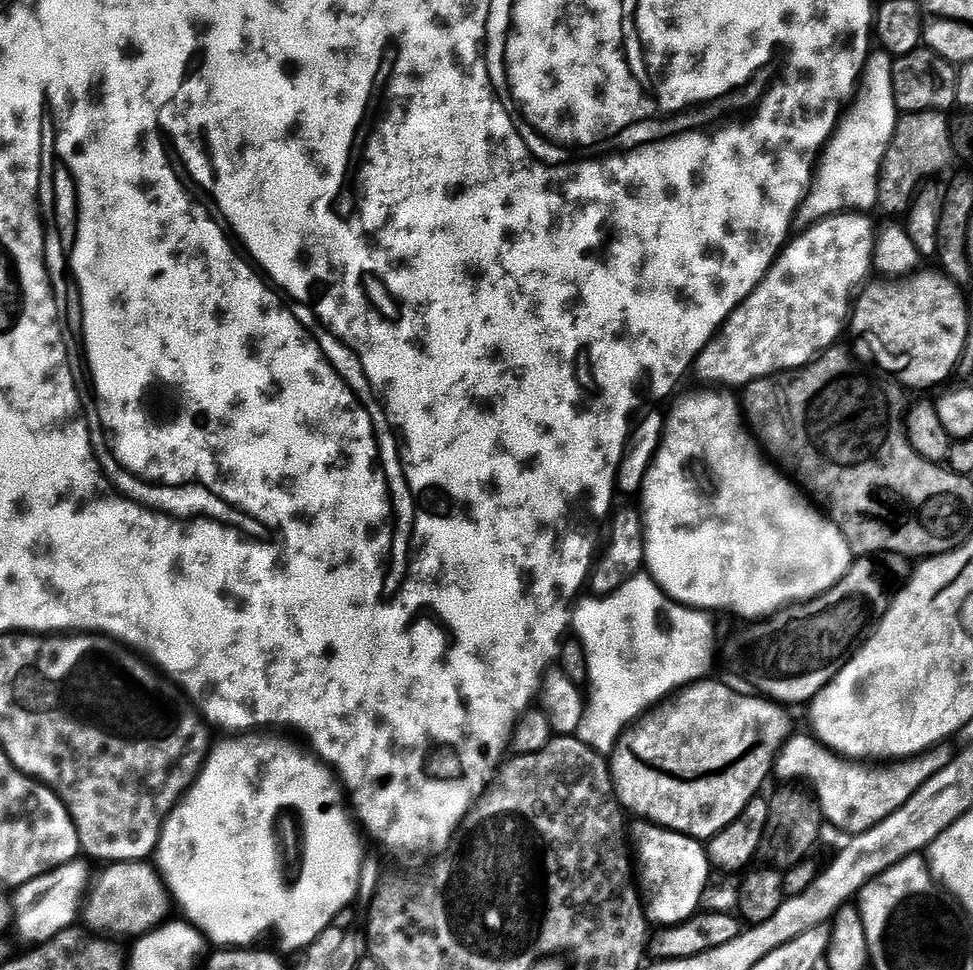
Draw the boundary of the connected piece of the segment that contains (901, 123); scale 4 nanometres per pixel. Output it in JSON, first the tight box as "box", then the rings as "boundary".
{"box":[878,112,954,218],"boundary":[[[910,112],[897,119],[894,138],[890,138],[878,182],[878,208],[892,216],[888,218],[900,218],[908,213],[916,200],[916,193],[951,166],[954,153],[952,124],[948,118],[943,112]]]}

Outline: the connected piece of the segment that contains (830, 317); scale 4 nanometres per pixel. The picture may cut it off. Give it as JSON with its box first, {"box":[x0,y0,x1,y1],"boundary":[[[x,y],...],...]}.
{"box":[694,212,878,390],"boundary":[[[839,212],[837,216],[819,220],[816,224],[805,227],[803,229],[804,233],[800,237],[797,235],[795,238],[789,239],[788,243],[784,245],[784,251],[780,253],[780,257],[772,263],[772,268],[766,274],[766,278],[762,278],[759,286],[738,305],[734,310],[734,314],[730,314],[728,321],[713,336],[712,341],[704,347],[702,354],[696,359],[694,376],[697,376],[704,383],[704,386],[719,386],[724,390],[736,390],[732,388],[740,390],[750,382],[754,382],[763,376],[775,376],[778,372],[803,368],[805,364],[809,364],[812,360],[815,360],[820,353],[833,347],[839,341],[836,339],[843,332],[846,332],[846,325],[849,323],[850,313],[854,307],[854,297],[865,287],[866,281],[869,279],[867,276],[870,274],[873,275],[874,272],[872,255],[876,252],[878,228],[877,225],[872,225],[872,218],[871,215],[862,212]]]}

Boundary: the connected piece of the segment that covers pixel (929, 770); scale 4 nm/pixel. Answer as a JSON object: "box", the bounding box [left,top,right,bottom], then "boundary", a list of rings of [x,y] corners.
{"box":[773,734,950,837],"boundary":[[[793,734],[776,755],[773,777],[780,780],[801,780],[802,783],[809,784],[821,817],[853,837],[878,826],[878,822],[890,818],[894,810],[906,806],[906,802],[910,802],[910,798],[914,798],[914,794],[918,794],[918,790],[922,790],[922,786],[930,782],[934,774],[948,765],[950,756],[944,750],[937,746],[915,758],[894,762],[889,766],[859,766],[832,753],[811,734]]]}

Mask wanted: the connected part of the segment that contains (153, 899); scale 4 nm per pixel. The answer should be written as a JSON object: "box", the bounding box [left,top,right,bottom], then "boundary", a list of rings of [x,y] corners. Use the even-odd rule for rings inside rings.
{"box":[80,861,170,940],"boundary":[[[115,861],[105,865],[97,877],[91,879],[85,898],[81,903],[80,920],[83,927],[91,934],[106,938],[124,936],[129,940],[139,938],[162,924],[168,917],[170,897],[164,887],[157,869],[147,861]]]}

